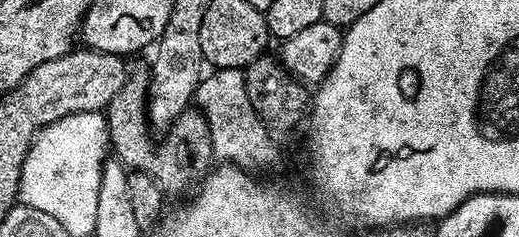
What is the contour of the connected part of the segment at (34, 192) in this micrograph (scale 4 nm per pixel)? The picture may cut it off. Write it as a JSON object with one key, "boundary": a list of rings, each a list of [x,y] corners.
{"boundary":[[[82,112],[61,118],[39,129],[38,136],[31,141],[31,148],[21,169],[19,200],[29,206],[39,204],[91,204],[91,180],[93,188],[101,186],[103,165],[109,156],[107,118],[103,112]]]}

